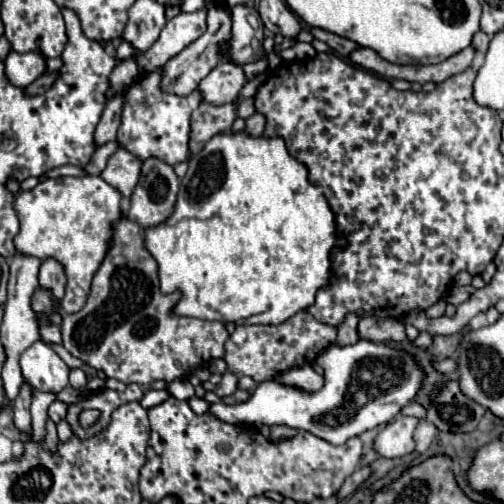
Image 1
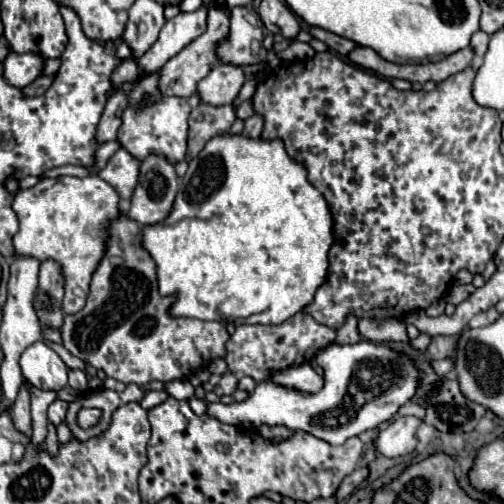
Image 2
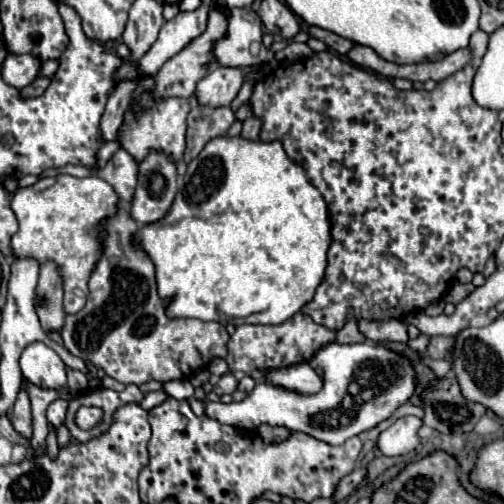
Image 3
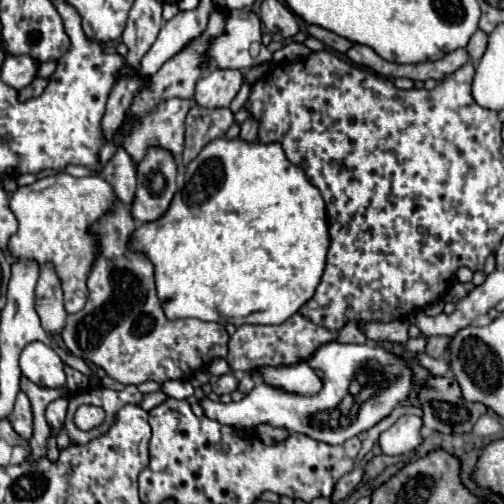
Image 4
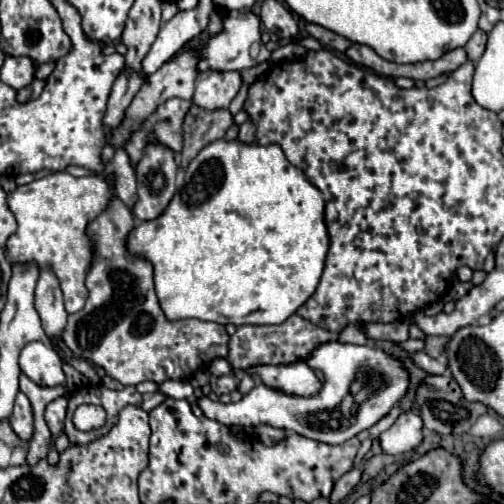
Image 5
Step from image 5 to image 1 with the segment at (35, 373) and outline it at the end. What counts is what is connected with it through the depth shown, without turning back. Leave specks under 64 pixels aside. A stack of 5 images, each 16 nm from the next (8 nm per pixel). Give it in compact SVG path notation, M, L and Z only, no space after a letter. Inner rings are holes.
M34 342L20 356L22 376L38 392L58 394L68 386L70 368L66 362L44 342Z

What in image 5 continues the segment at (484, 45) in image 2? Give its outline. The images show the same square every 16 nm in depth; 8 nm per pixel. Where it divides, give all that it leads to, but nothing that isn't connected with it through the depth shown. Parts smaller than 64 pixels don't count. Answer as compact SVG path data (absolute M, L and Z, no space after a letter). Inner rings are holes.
M476 30L474 36L470 38L470 42L464 46L472 62L478 60L478 58L484 54L484 50L486 50L486 40L488 40L488 36L486 36L482 30Z

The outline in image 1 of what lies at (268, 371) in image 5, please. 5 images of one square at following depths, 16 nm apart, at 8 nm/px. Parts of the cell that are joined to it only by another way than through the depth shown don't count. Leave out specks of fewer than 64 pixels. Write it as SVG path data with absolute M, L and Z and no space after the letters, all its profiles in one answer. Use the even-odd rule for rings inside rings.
M310 366L292 368L288 372L282 372L280 376L276 376L276 380L282 384L288 384L288 386L296 386L296 388L306 390L306 392L314 392L314 390L320 390L324 386L324 376L316 374Z

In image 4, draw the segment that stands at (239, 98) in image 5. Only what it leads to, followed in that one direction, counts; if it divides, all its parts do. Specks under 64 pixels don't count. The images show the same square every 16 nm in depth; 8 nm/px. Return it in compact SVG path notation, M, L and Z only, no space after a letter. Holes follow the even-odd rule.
M244 82L243 85L241 86L240 91L238 92L238 94L236 95L236 97L229 106L233 114L238 112L244 106L245 102L249 98L251 86L252 84L249 84L247 82Z

